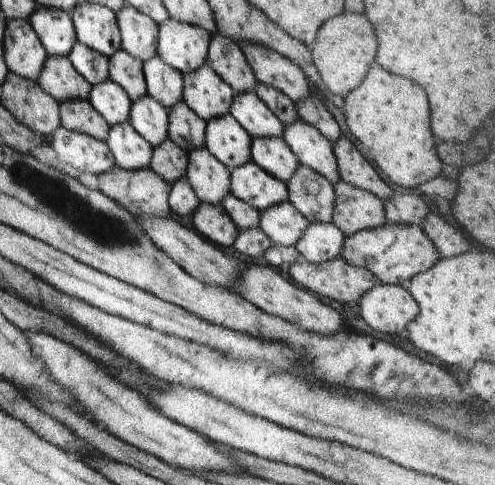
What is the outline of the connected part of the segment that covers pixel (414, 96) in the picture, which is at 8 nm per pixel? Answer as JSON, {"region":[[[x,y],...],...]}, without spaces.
{"region":[[[371,66],[362,83],[344,98],[343,110],[351,134],[371,150],[371,158],[393,184],[413,188],[442,173],[429,126],[429,102],[417,82],[389,74],[383,68],[377,72]]]}

